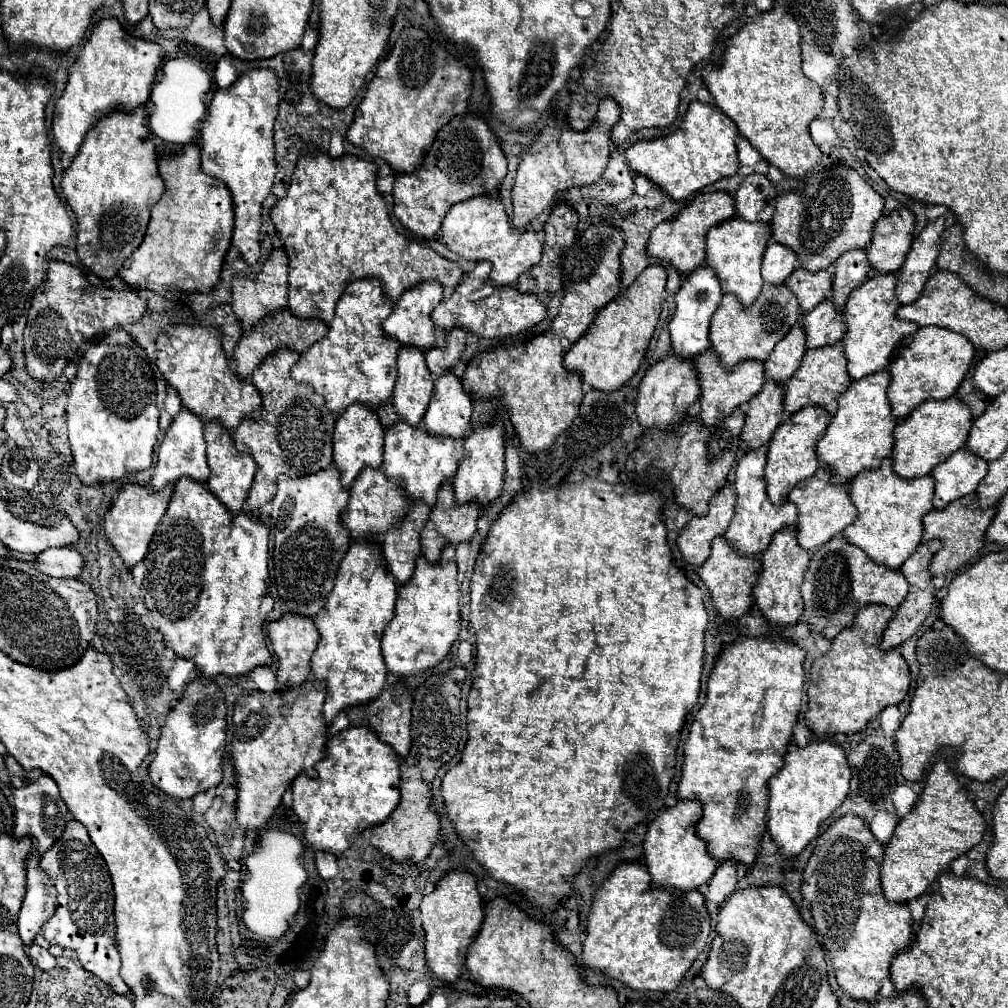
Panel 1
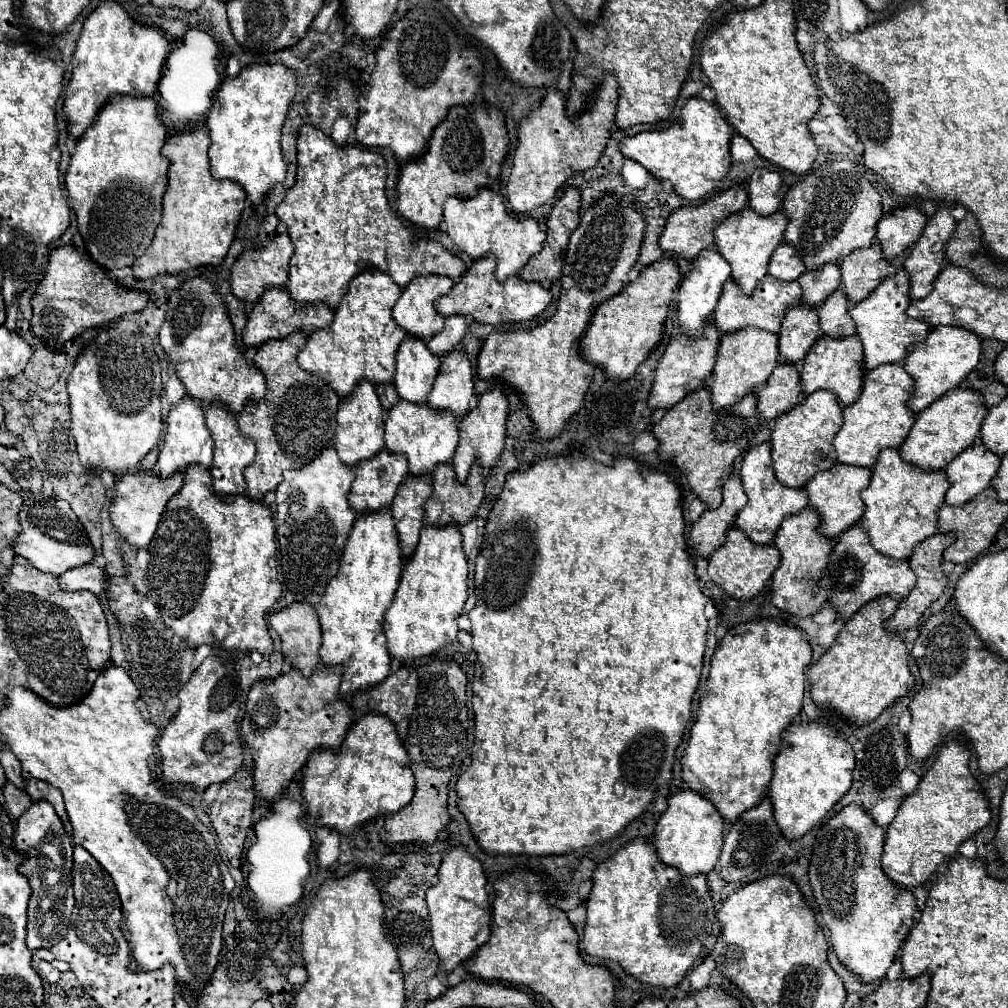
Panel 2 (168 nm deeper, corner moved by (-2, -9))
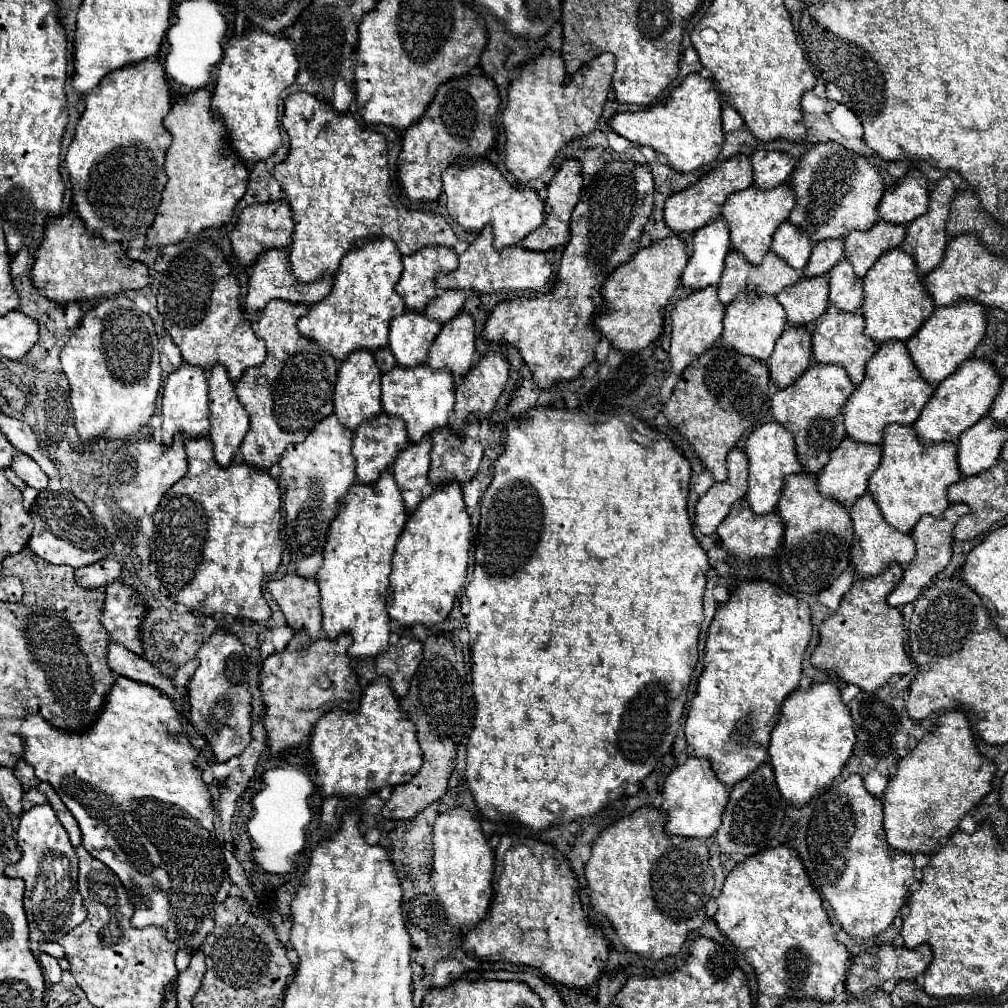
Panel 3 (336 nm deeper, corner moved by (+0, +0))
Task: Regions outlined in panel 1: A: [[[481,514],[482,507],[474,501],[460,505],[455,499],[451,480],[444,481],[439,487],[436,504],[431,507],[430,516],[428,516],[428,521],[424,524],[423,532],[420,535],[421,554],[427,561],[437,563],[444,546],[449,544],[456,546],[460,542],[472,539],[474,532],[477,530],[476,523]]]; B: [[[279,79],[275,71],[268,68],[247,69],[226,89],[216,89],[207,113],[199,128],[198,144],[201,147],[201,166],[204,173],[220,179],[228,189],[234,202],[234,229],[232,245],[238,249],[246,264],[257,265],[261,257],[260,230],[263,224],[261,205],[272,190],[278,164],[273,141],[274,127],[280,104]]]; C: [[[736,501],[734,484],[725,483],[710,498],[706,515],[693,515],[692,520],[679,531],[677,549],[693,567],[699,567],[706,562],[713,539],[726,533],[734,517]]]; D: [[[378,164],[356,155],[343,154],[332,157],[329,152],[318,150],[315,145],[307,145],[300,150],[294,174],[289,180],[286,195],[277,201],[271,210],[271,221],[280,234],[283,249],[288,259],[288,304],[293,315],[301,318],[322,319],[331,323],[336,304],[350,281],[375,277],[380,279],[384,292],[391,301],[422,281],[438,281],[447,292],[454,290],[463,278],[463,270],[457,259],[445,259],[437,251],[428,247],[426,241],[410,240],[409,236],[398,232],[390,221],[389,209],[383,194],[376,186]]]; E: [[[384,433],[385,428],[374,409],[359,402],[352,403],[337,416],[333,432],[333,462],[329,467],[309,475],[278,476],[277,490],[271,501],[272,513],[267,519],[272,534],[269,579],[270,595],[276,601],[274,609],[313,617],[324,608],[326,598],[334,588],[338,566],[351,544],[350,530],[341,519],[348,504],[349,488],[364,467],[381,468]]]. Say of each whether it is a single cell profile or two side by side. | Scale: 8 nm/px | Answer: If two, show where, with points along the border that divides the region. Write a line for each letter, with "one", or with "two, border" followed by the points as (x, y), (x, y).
A: one
B: one
C: one
D: one
E: two, border (333, 461), (337, 468), (339, 480), (348, 488)

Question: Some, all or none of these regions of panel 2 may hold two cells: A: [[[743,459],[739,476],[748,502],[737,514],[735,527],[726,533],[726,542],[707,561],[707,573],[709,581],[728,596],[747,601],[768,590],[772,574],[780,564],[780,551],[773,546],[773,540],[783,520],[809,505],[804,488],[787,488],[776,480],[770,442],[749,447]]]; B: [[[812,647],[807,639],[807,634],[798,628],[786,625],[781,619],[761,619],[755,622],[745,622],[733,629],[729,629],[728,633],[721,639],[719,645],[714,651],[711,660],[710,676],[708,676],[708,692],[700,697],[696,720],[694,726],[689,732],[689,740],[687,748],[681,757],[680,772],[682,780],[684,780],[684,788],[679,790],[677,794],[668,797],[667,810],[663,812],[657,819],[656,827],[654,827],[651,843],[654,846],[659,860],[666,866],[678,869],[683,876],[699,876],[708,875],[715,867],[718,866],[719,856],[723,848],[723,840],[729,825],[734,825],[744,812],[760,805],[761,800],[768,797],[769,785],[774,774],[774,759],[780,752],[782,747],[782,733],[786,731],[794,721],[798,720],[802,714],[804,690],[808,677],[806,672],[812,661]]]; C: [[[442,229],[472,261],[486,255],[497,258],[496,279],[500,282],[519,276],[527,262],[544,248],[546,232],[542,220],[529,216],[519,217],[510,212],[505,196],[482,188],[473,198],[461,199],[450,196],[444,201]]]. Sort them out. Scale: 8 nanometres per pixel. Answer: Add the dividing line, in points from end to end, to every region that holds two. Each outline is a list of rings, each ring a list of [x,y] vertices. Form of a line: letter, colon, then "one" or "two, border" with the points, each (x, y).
A: two, border (735, 527), (755, 543), (772, 545)
B: two, border (683, 789), (691, 789), (708, 799), (727, 826)
C: one

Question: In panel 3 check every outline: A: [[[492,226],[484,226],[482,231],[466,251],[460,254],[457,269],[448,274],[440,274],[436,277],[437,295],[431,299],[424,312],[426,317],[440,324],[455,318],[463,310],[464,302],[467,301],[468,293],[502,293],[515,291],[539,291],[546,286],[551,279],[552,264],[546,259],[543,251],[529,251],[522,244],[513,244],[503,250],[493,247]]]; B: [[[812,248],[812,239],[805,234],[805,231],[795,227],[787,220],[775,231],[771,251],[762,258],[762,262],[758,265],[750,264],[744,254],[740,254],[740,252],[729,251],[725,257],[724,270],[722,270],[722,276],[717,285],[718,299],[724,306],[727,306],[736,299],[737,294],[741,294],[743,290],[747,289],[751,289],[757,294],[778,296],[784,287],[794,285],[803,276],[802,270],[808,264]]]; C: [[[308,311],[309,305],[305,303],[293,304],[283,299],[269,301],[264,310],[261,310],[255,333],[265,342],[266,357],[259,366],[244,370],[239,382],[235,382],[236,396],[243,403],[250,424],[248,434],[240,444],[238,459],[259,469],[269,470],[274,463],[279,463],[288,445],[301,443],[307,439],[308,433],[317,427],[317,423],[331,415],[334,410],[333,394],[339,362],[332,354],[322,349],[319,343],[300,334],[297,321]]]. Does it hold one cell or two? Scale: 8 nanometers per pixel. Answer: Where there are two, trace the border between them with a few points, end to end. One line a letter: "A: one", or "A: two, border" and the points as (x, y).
A: two, border (438, 289), (463, 289), (468, 292)
B: two, border (771, 251), (775, 252), (789, 266), (801, 271)
C: one

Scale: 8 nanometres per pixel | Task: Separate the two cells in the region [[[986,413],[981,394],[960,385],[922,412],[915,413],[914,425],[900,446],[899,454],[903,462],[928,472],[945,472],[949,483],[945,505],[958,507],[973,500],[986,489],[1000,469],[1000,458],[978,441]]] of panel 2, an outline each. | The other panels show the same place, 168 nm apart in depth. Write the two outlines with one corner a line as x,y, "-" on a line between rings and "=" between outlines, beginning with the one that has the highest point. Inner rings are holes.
961,385
949,390
922,412
915,413
914,425
899,449
902,461
928,472
943,470
956,456
978,441
986,413
987,408
979,392
=
979,441
966,448
944,467
949,487
945,505
958,507
973,500
990,484
1000,469
1000,458

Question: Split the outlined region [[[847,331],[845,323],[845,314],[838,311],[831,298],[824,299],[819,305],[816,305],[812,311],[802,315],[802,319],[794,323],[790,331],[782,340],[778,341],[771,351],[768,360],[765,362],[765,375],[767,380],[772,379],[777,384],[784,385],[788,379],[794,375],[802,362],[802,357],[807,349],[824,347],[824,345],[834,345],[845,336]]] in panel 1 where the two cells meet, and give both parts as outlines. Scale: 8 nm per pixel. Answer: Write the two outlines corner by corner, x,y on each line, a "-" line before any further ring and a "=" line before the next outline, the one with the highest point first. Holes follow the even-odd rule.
830,297
816,305
809,313
802,315
802,320
807,335
807,349
834,345
844,338
847,331
845,314
838,311
=
800,319
788,331
782,340
778,341
765,362
767,380
772,379
777,384
784,385
794,375
806,354
806,330

